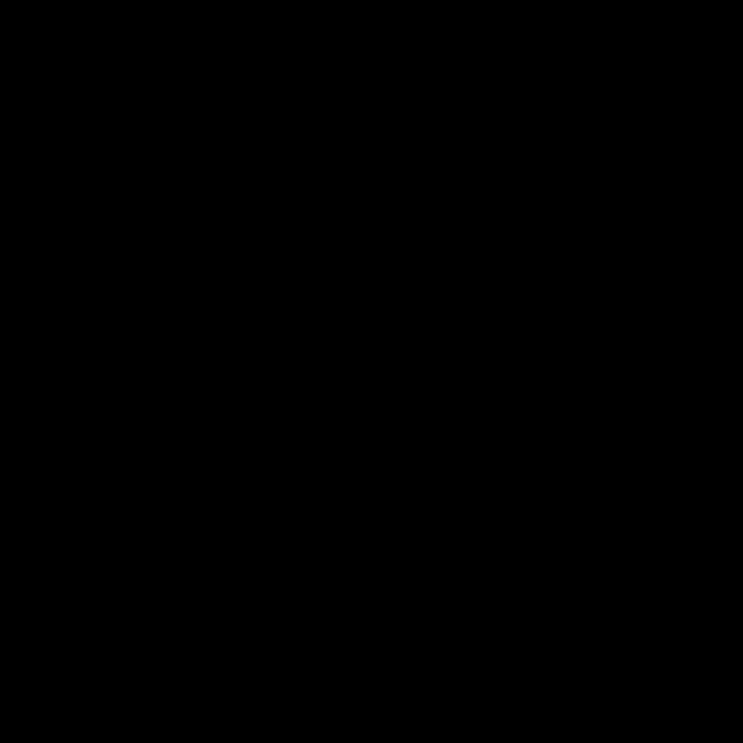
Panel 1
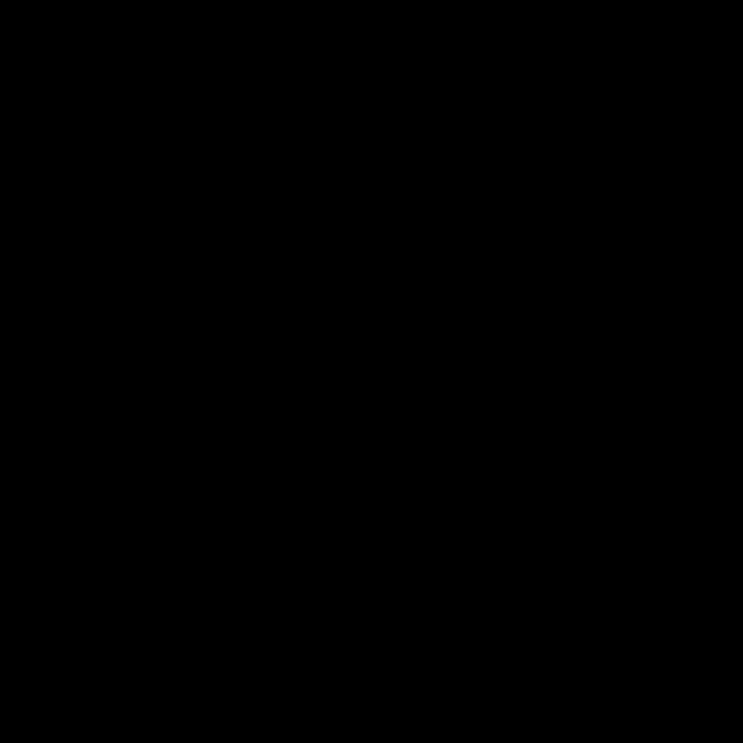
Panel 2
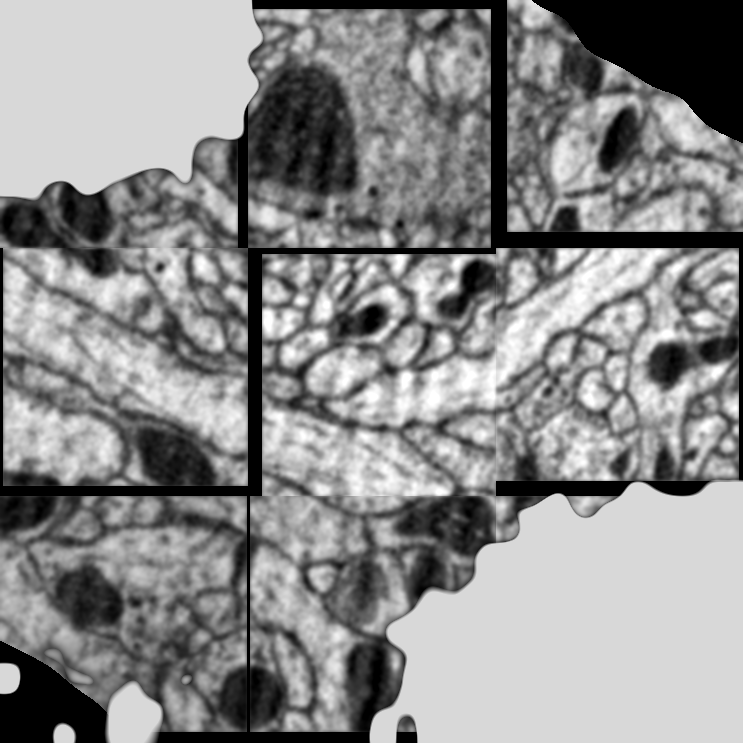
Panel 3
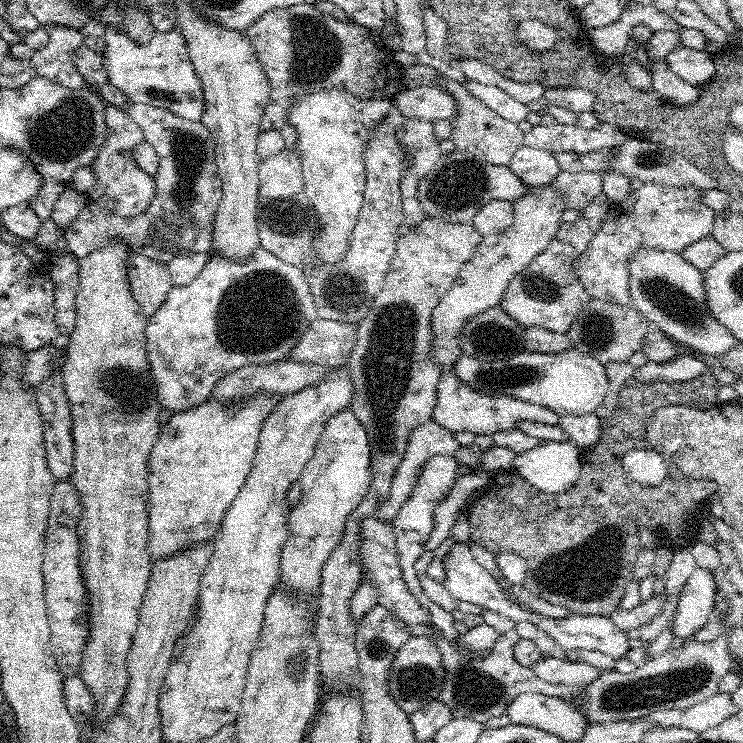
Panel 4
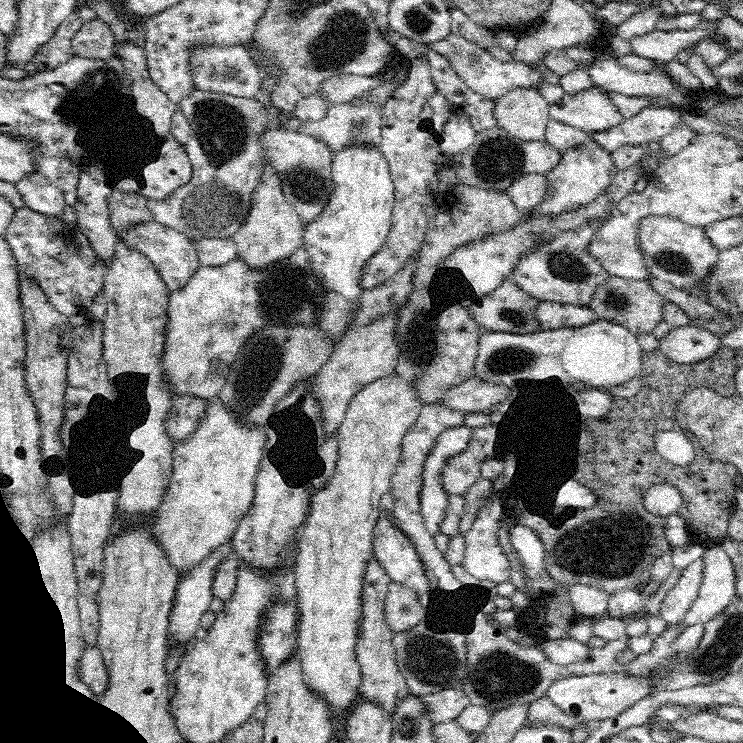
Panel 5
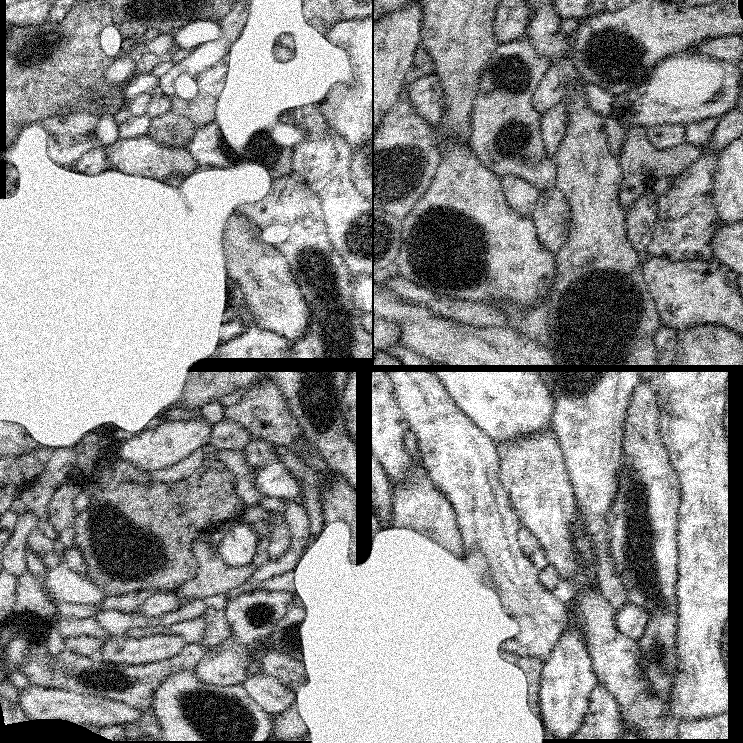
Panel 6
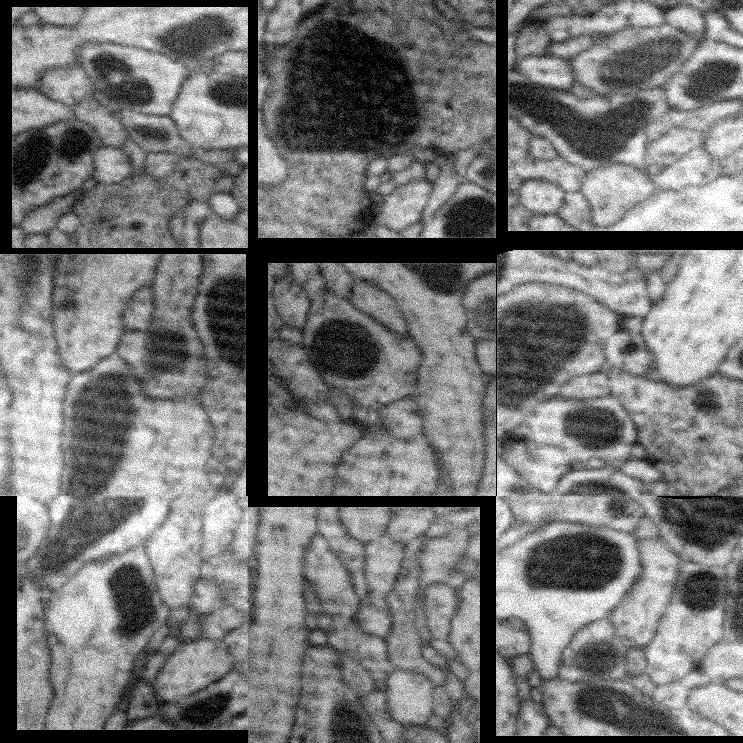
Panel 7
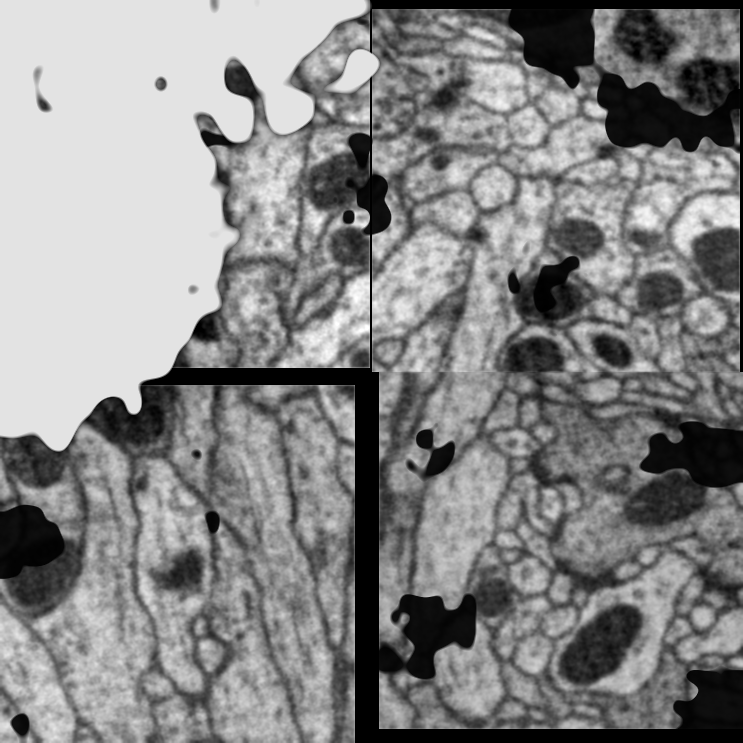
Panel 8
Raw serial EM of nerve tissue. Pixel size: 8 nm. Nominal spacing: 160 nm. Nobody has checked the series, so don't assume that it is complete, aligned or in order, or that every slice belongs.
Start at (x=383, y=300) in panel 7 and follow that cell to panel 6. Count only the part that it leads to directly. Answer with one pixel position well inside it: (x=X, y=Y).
(x=551, y=215)

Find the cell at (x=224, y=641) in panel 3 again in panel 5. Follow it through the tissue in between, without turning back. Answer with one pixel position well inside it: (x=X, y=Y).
(x=57, y=254)

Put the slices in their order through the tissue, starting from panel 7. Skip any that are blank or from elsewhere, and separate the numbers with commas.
7, 3, 5, 4, 6, 8

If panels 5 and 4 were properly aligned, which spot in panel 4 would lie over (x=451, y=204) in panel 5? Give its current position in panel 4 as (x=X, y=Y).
(x=420, y=226)

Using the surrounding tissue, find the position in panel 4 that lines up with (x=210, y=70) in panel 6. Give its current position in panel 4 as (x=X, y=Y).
(x=482, y=114)

